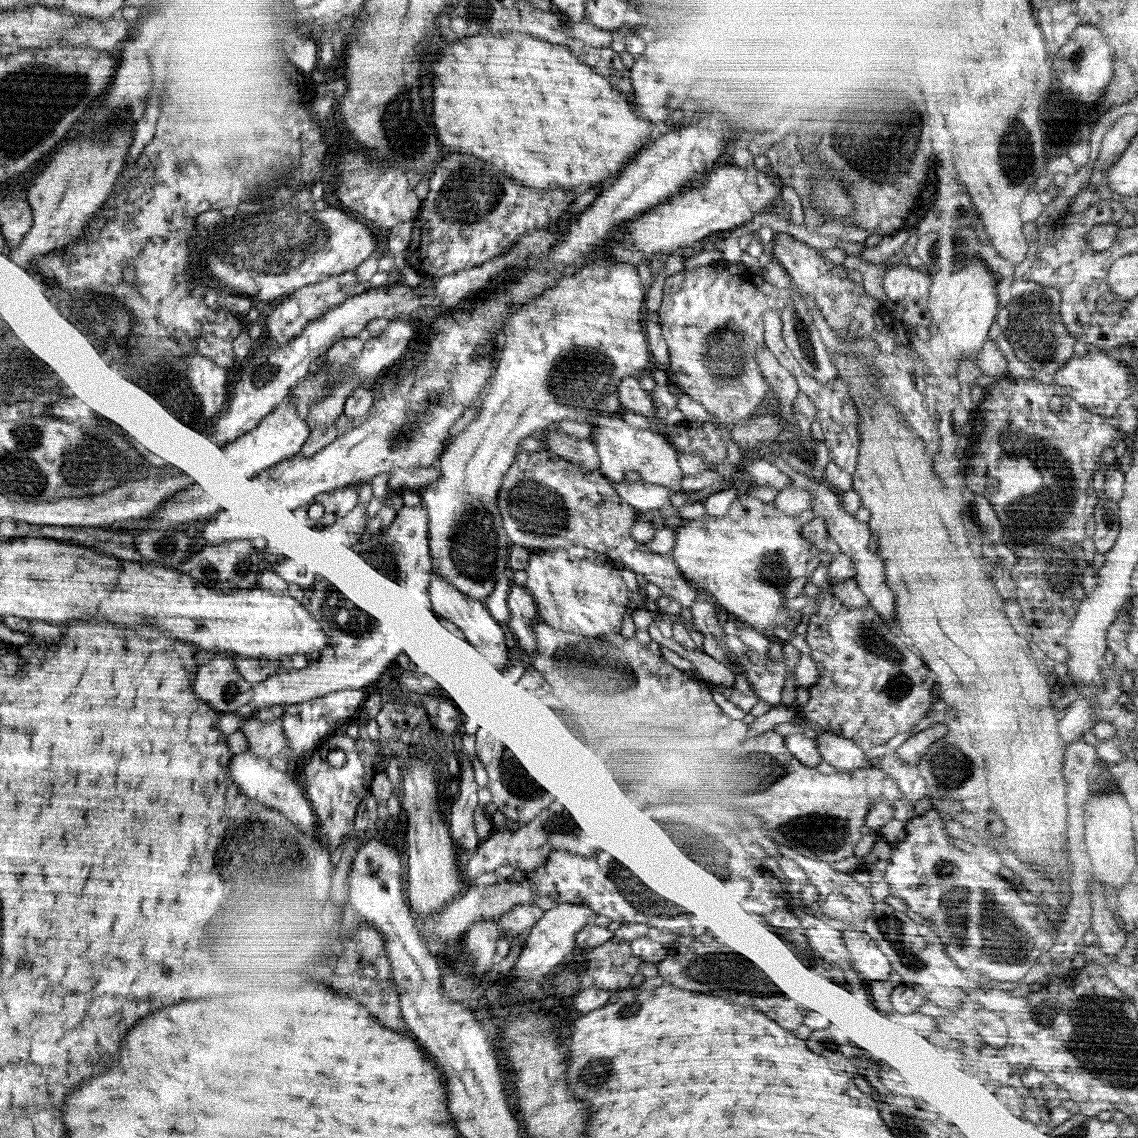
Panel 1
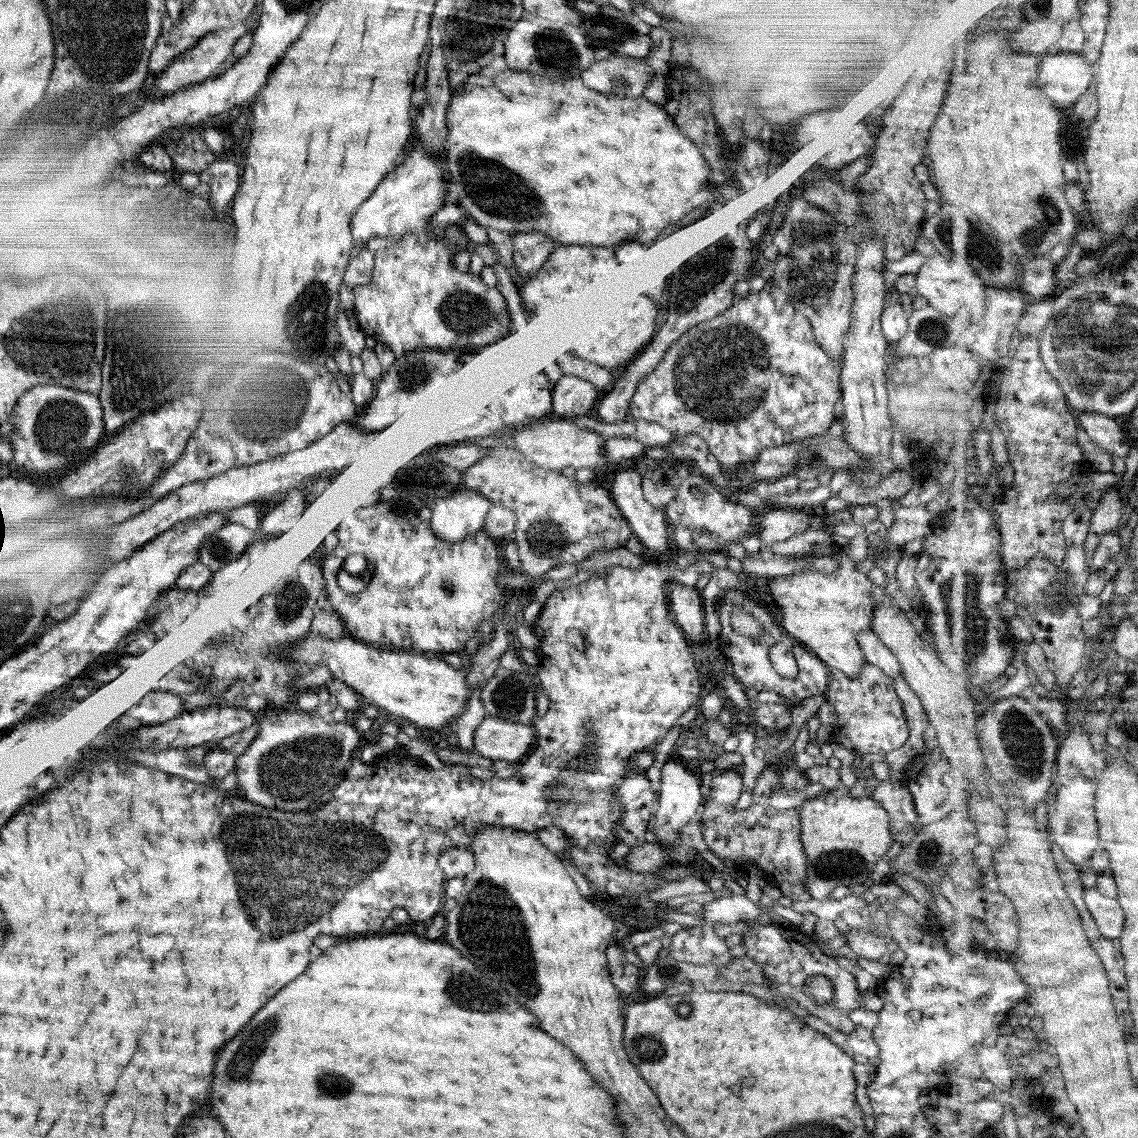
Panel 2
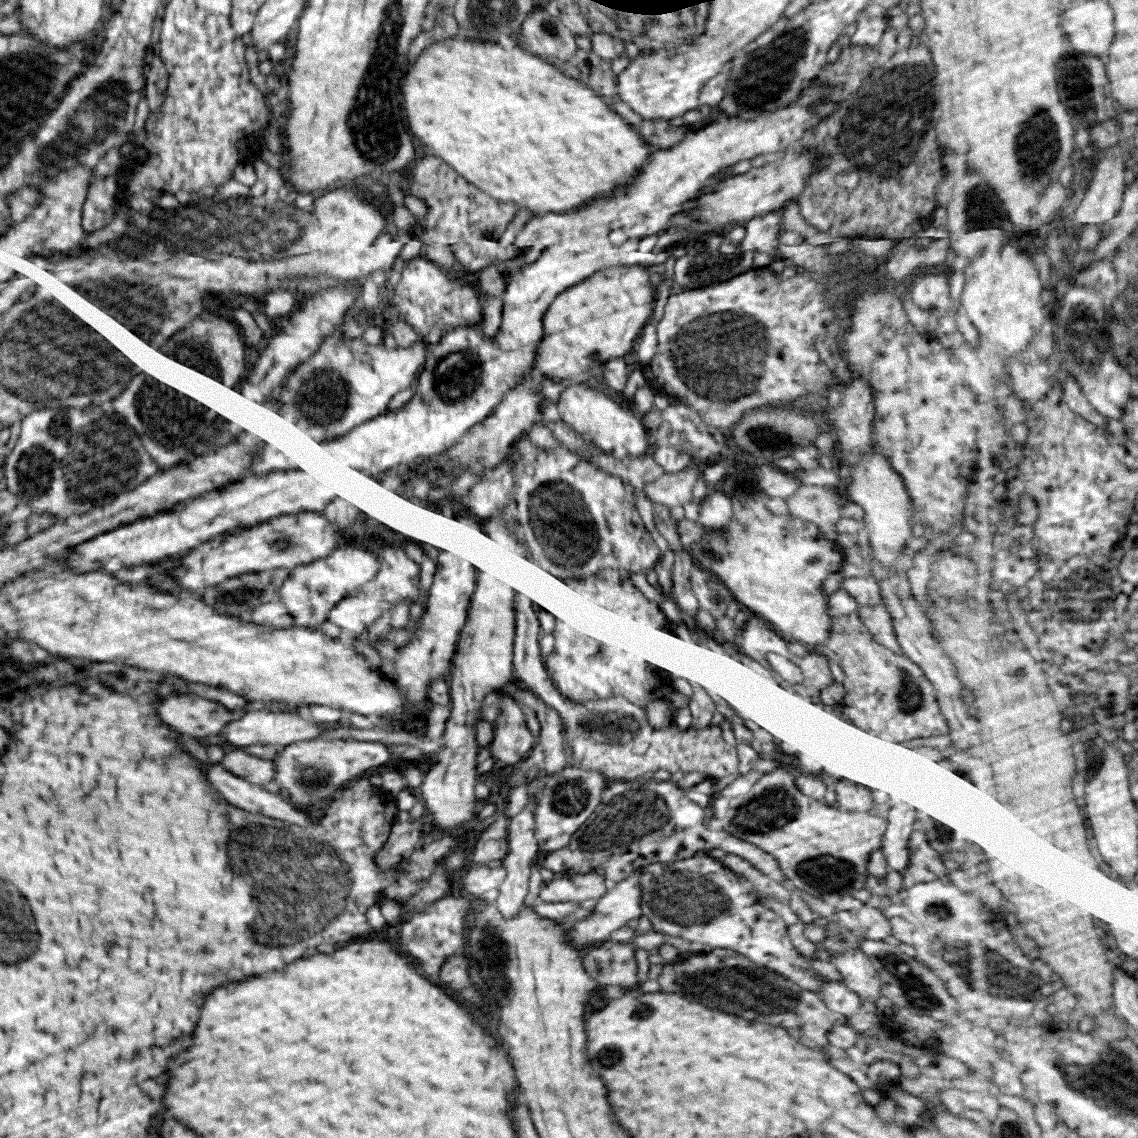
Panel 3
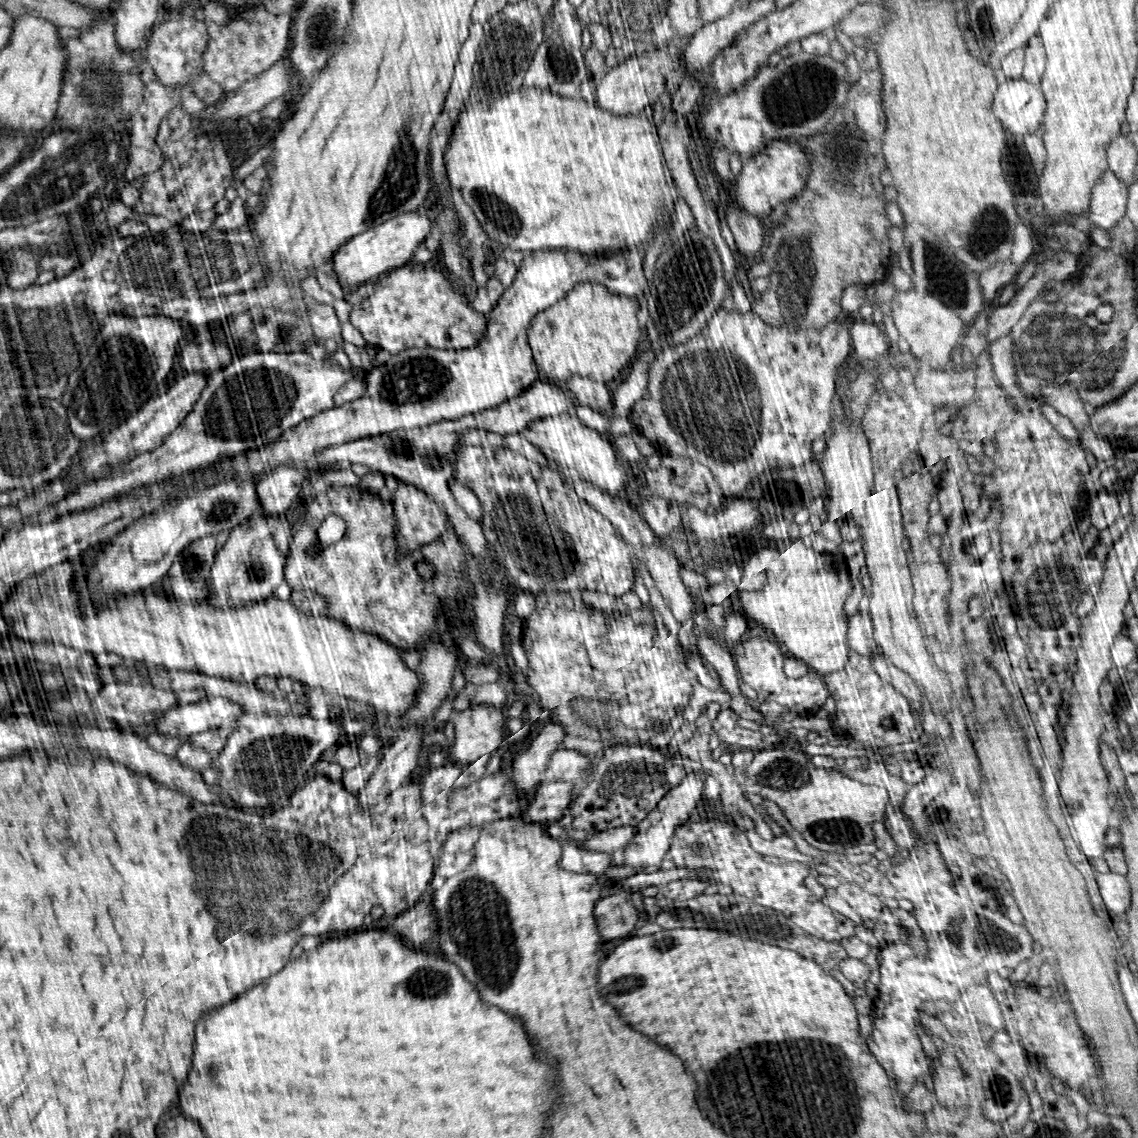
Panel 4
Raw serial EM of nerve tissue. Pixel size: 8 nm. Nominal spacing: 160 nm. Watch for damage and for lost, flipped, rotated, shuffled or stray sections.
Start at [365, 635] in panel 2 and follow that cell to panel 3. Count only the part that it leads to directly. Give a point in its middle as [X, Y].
[400, 577]

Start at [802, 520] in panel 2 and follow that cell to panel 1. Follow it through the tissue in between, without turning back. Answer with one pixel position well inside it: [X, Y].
[746, 559]

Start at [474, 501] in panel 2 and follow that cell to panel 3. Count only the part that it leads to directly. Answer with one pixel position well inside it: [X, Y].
[412, 659]

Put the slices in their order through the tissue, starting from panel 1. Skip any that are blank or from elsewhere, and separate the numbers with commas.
1, 3, 4, 2

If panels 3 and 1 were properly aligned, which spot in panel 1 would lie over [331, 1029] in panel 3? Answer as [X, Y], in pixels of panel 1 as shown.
[289, 1068]

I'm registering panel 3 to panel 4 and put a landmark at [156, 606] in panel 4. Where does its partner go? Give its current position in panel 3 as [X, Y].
[199, 624]

